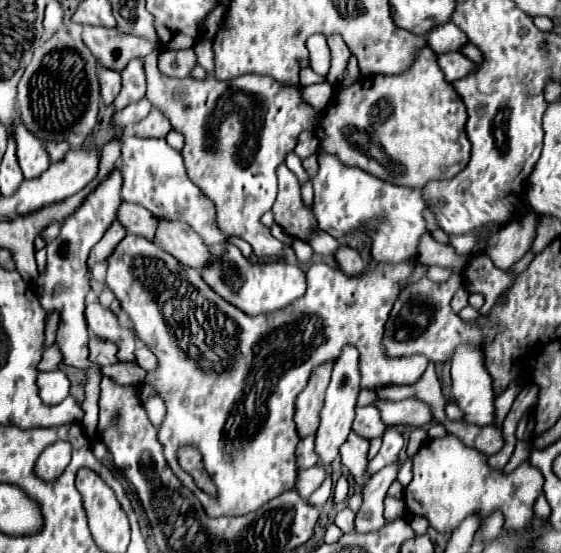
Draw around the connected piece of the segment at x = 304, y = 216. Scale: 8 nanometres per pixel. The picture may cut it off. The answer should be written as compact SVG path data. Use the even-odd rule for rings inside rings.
M280 166L276 170L276 176L278 176L278 198L272 208L274 220L284 228L286 234L306 242L318 228L318 220L312 212L312 206L306 206L302 202L298 178L288 170L288 166Z

